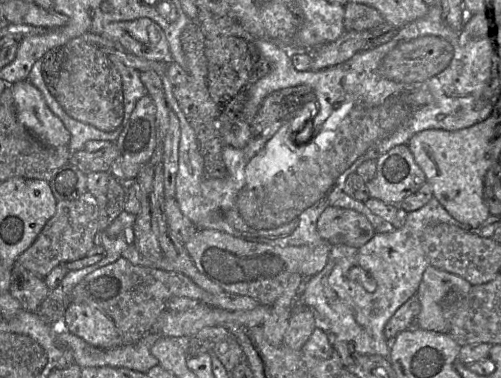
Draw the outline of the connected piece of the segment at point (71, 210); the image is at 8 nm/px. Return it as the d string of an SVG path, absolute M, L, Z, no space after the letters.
M89 191L75 200L57 201L56 213L47 221L31 246L17 258L16 263L44 279L57 265L83 258L95 245L97 232L98 203Z

